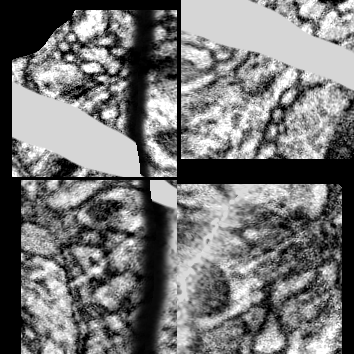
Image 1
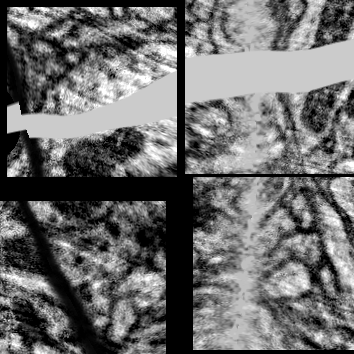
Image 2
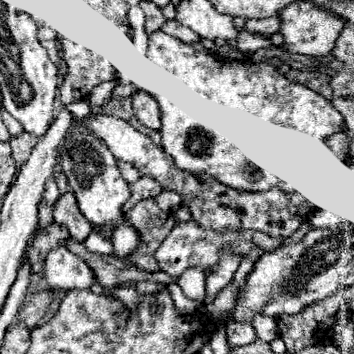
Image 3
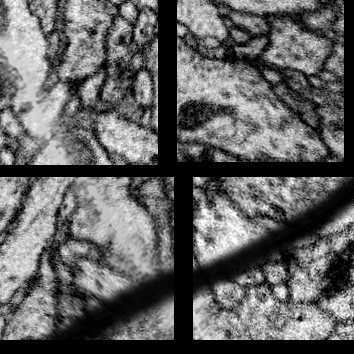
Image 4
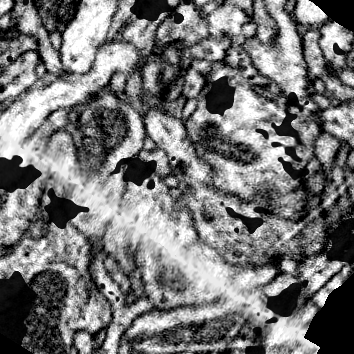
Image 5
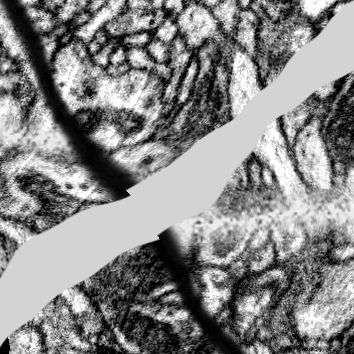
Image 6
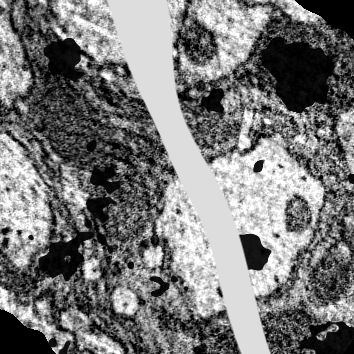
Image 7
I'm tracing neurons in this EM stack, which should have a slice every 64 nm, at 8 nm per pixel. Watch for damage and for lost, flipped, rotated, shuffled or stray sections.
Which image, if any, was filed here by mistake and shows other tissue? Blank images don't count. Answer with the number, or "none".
7

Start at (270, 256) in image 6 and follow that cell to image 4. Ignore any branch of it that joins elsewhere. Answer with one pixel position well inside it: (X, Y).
(84, 224)

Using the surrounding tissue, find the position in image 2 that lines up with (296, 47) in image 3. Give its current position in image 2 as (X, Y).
(52, 23)

